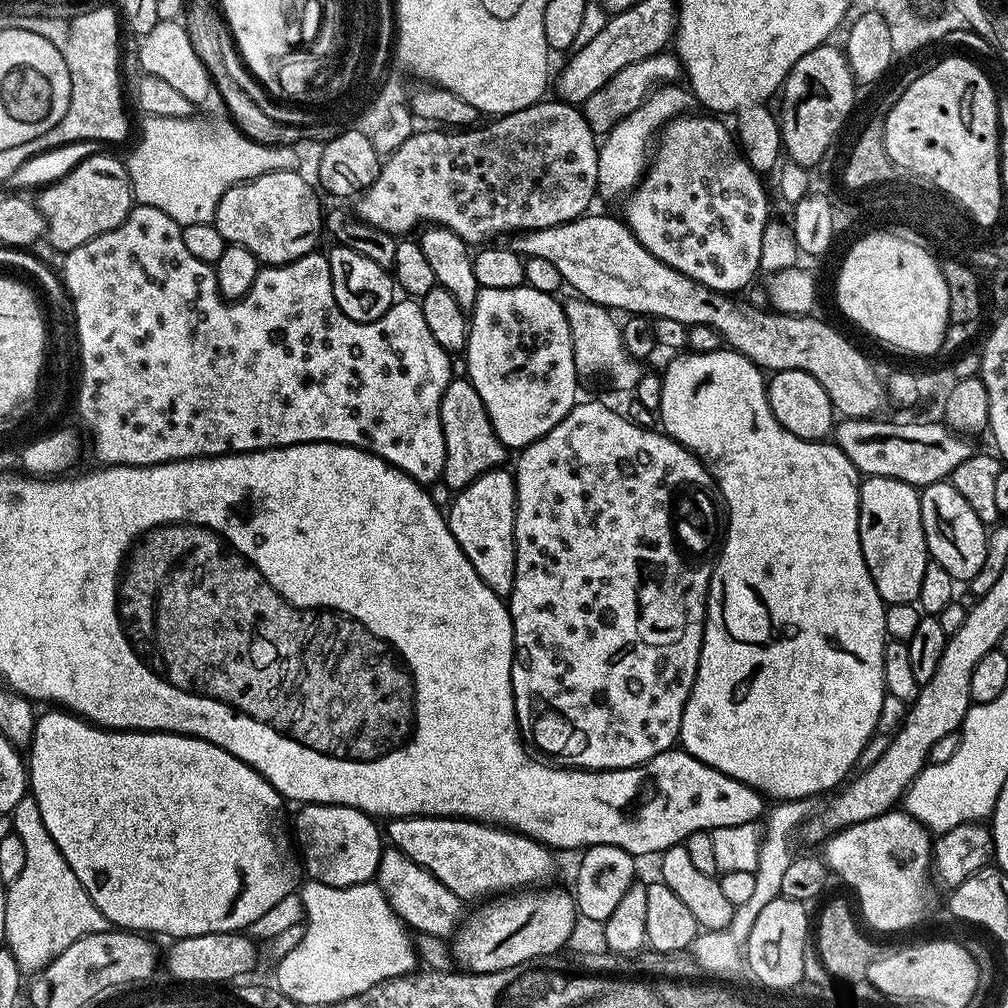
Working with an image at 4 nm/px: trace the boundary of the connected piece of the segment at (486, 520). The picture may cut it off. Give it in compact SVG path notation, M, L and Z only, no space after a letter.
M493 470L482 474L474 482L459 489L452 500L452 505L446 508L446 519L450 534L462 546L462 554L470 558L470 566L478 570L478 578L494 590L502 598L511 597L514 578L516 577L516 482L511 471Z

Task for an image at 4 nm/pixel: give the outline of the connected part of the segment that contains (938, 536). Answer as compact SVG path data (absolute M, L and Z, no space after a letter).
M939 480L922 489L920 509L927 555L935 563L941 564L946 574L956 581L970 582L974 574L982 570L982 562L986 562L986 525L978 518L978 514L974 514L974 510L970 510L966 498L962 498L962 494L958 494L948 480Z

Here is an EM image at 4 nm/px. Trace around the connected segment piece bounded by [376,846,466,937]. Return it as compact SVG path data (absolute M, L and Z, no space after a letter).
M391 846L385 847L379 860L378 871L376 875L376 884L384 896L389 909L392 909L413 929L415 933L428 933L440 937L452 933L464 918L466 906L463 906L463 897L452 889L431 869L418 866L416 862L411 862L397 848Z

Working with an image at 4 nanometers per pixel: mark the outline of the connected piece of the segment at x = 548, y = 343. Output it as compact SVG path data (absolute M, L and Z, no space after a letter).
M527 286L511 288L510 290L481 288L476 299L476 305L470 309L468 346L462 353L462 359L468 363L466 379L472 383L474 390L478 390L478 398L482 398L482 402L486 406L486 414L490 418L490 426L494 426L494 434L498 434L498 438L503 442L505 449L508 450L512 450L512 448L513 450L519 450L530 446L538 438L542 438L542 434L554 430L554 426L558 426L558 422L562 422L562 418L566 418L569 410L578 403L578 396L576 396L578 375L575 370L574 346L571 345L571 330L567 324L564 305L560 300L556 301L556 299L557 297L553 293L534 290Z

